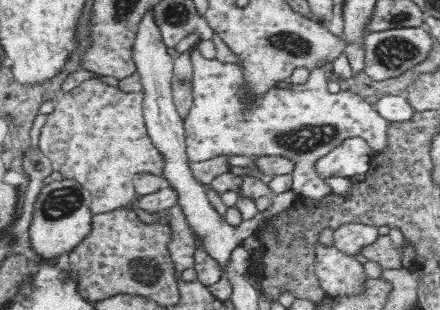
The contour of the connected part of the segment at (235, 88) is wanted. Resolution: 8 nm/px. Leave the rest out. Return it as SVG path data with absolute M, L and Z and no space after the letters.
M199 51L192 52L192 73L191 73L191 83L193 84L193 102L190 106L190 109L187 111L187 114L183 117L184 123L184 141L185 141L185 152L187 159L190 162L202 162L210 161L210 159L216 159L216 157L222 157L222 155L244 155L244 157L258 158L266 156L276 156L276 157L285 157L293 163L293 169L291 174L292 177L292 191L297 195L302 195L304 197L310 197L311 199L322 199L326 197L328 193L332 193L330 187L326 185L322 177L318 175L318 170L316 170L316 165L319 164L319 161L328 155L335 147L338 147L345 139L349 137L363 137L364 140L368 142L368 145L371 145L374 153L378 153L382 148L385 148L385 143L387 142L387 131L389 126L389 121L384 119L380 115L380 112L376 110L375 104L366 101L362 95L354 93L353 89L340 90L337 93L330 93L328 90L328 82L326 82L326 73L324 72L324 65L327 61L320 61L309 70L310 75L308 81L303 85L297 85L291 83L290 87L279 87L277 85L270 86L267 90L263 92L252 92L250 82L244 74L244 66L238 63L224 63L224 61L218 61L218 59L204 59L202 54Z

